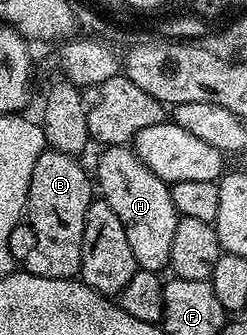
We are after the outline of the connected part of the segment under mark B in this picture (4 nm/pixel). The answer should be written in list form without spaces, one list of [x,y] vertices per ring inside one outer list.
[[[46,150],[34,162],[34,174],[30,174],[28,187],[28,207],[26,209],[26,224],[32,227],[32,236],[36,245],[28,252],[22,264],[23,271],[34,274],[38,278],[58,278],[70,280],[79,277],[80,259],[82,258],[82,234],[86,226],[86,210],[94,199],[94,180],[78,162],[75,155]]]

